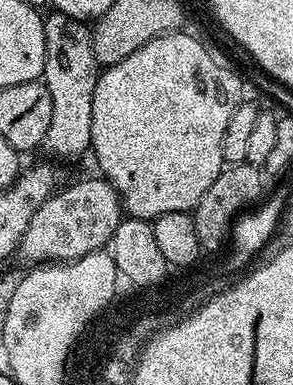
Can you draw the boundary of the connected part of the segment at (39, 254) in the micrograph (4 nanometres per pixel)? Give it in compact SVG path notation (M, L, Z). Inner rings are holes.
M95 178L80 179L69 187L61 186L42 204L38 213L34 213L18 248L18 255L28 265L81 259L111 244L114 229L118 229L122 218L120 194L107 179Z

